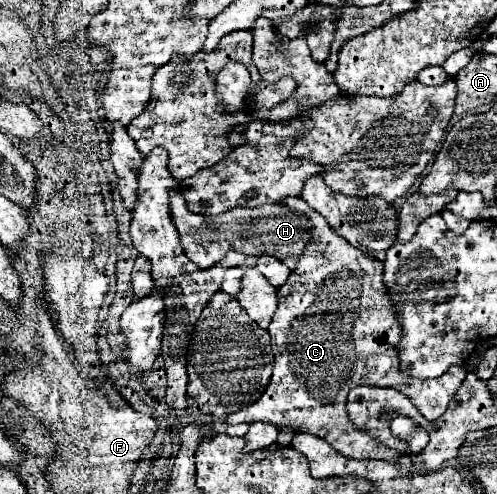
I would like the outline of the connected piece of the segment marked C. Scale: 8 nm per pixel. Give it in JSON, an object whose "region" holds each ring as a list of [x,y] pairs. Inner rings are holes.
{"region":[[[288,197],[282,201],[282,205],[290,209],[298,209],[298,213],[306,213],[306,217],[314,219],[314,241],[306,247],[306,253],[298,261],[298,269],[288,277],[286,285],[278,289],[278,311],[272,317],[272,323],[268,327],[268,333],[272,337],[270,345],[274,349],[274,373],[272,381],[266,389],[266,393],[256,401],[254,405],[232,413],[226,423],[270,423],[276,429],[292,427],[294,433],[312,433],[324,441],[328,441],[338,453],[346,455],[348,459],[382,459],[388,463],[396,463],[400,459],[400,451],[386,449],[384,443],[370,437],[366,431],[358,429],[350,419],[346,411],[348,391],[358,385],[374,385],[374,387],[402,387],[402,385],[418,385],[420,399],[414,399],[420,403],[420,413],[424,413],[424,419],[434,421],[438,419],[448,403],[450,397],[456,395],[458,387],[462,385],[467,370],[464,365],[451,366],[442,377],[438,379],[414,379],[410,375],[404,375],[400,369],[398,359],[398,345],[402,339],[402,325],[398,323],[398,311],[388,297],[388,289],[384,283],[384,263],[378,259],[362,253],[360,249],[352,247],[344,237],[334,233],[330,225],[306,205],[304,199]]]}

